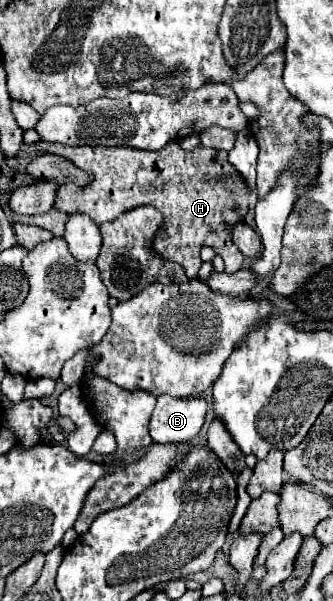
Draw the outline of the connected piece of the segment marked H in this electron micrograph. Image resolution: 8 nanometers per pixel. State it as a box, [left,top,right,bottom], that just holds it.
[36,142,248,278]

